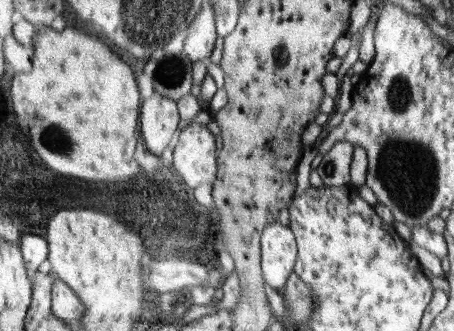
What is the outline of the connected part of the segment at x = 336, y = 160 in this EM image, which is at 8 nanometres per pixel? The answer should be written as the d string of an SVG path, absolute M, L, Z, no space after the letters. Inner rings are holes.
M336 142L316 168L326 186L342 187L350 184L350 163L356 147L352 142Z

